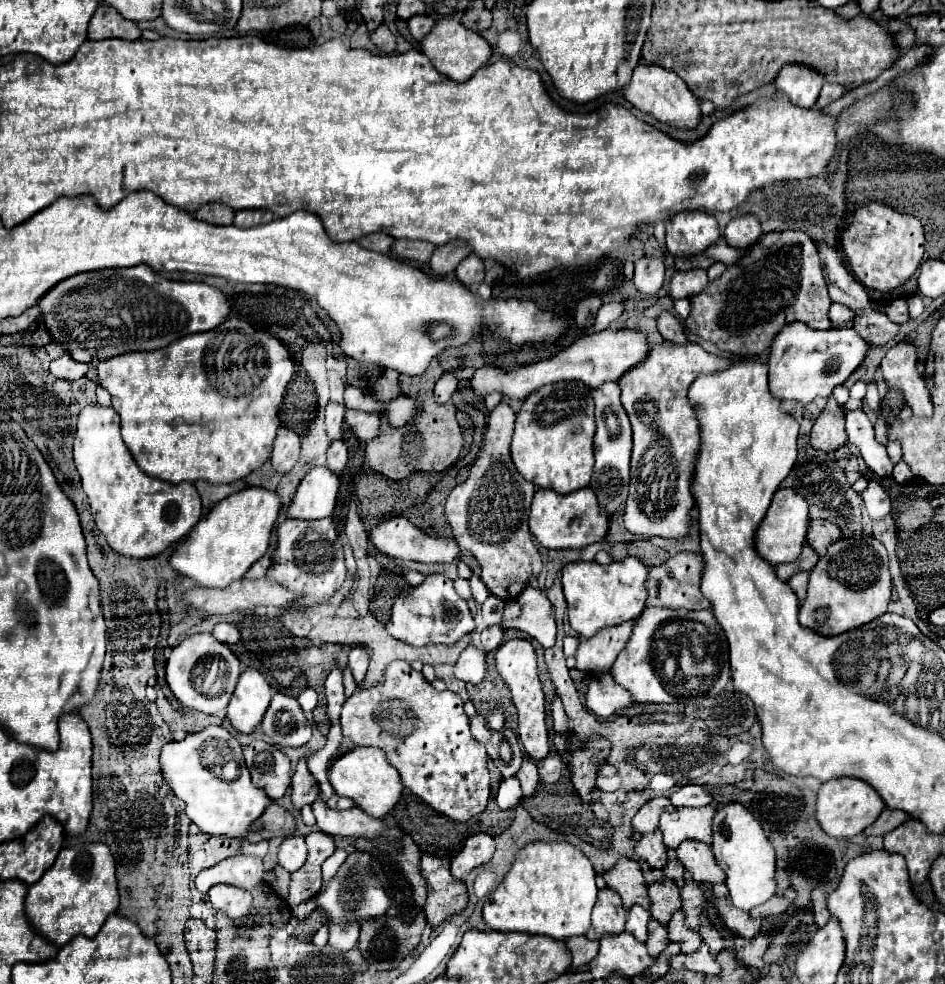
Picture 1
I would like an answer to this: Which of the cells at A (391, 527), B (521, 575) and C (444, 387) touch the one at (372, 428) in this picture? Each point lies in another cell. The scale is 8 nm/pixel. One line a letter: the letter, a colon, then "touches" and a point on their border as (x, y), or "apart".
A: apart
B: apart
C: apart

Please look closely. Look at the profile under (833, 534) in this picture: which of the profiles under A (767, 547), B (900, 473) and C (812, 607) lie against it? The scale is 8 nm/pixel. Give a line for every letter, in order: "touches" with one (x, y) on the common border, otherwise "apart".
A: touches (806, 530)
B: apart
C: touches (830, 545)

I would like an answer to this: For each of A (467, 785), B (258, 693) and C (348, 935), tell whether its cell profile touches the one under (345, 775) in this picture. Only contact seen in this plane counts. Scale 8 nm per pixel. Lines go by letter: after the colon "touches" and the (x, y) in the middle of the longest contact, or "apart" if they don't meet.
A: touches (387, 760)
B: apart
C: apart

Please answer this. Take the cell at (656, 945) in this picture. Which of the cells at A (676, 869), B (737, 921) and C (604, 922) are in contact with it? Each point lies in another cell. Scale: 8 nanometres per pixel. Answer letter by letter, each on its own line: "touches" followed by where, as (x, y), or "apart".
A: apart
B: apart
C: apart

